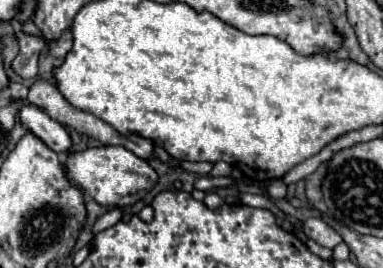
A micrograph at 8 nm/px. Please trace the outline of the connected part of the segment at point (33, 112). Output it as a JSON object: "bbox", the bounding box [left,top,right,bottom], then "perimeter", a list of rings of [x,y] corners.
{"bbox":[19,105,73,153],"perimeter":[[[25,105],[21,107],[19,113],[21,113],[23,127],[33,135],[37,135],[39,139],[43,139],[47,147],[51,147],[57,153],[69,153],[73,143],[67,129],[59,121],[51,119],[45,111],[41,111],[35,105]]]}

